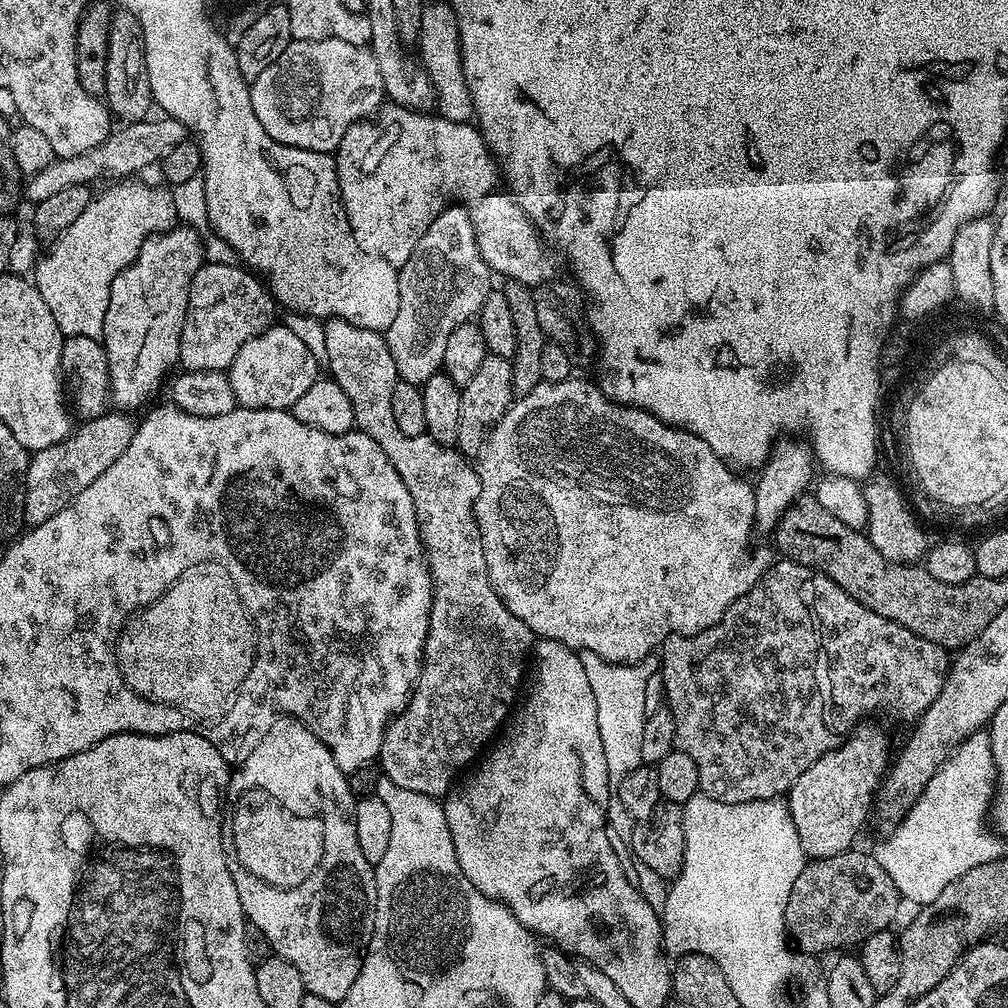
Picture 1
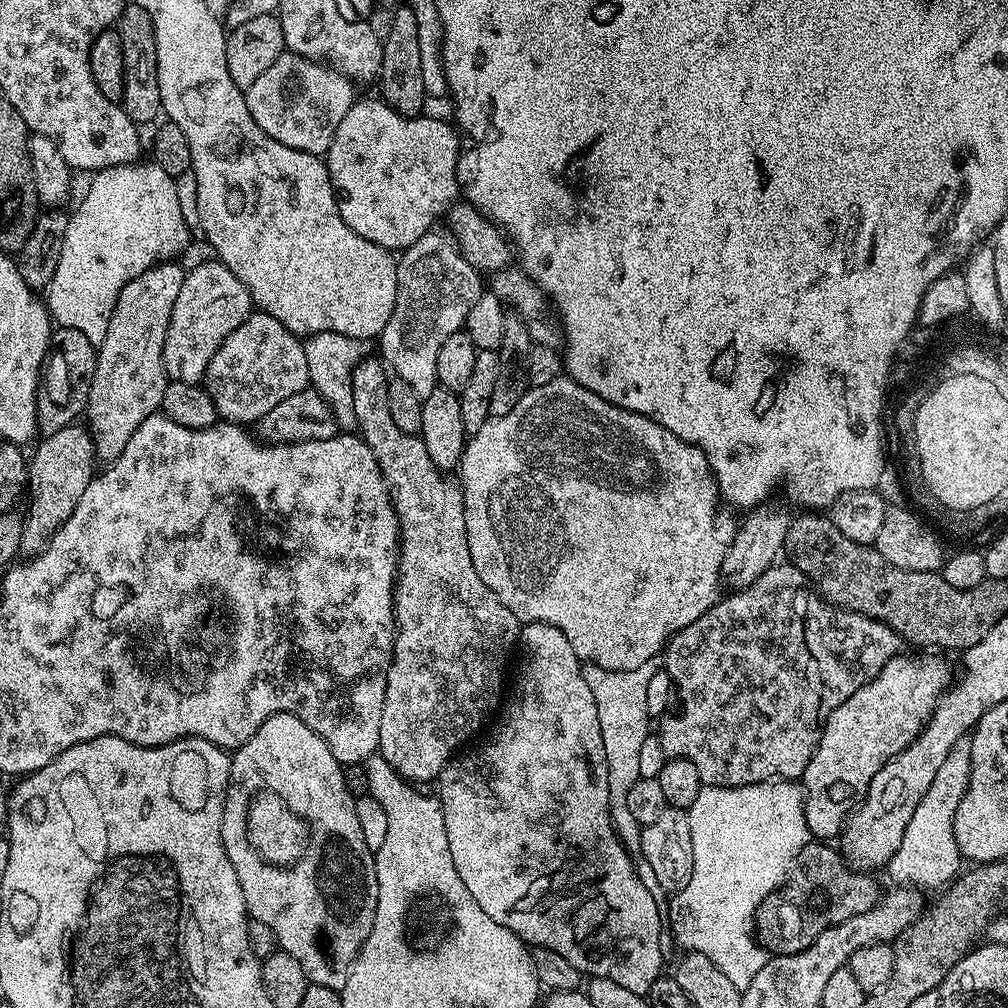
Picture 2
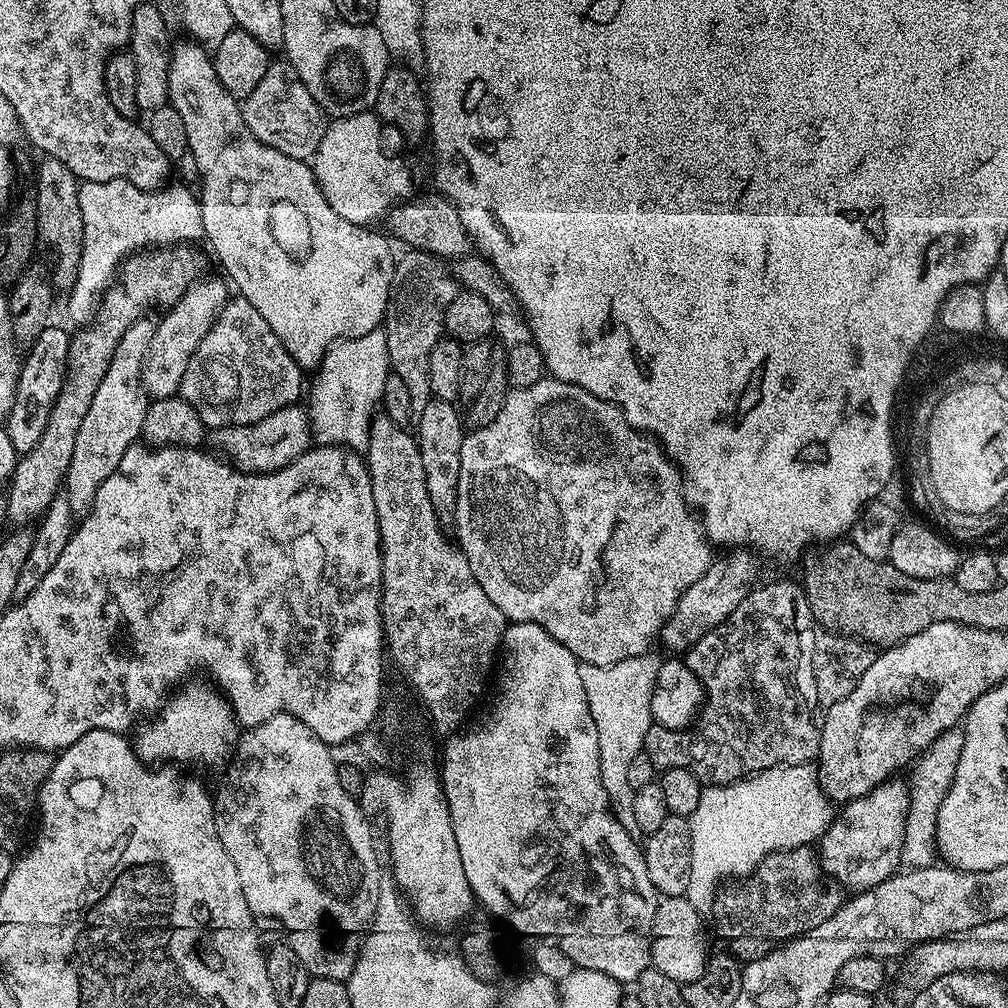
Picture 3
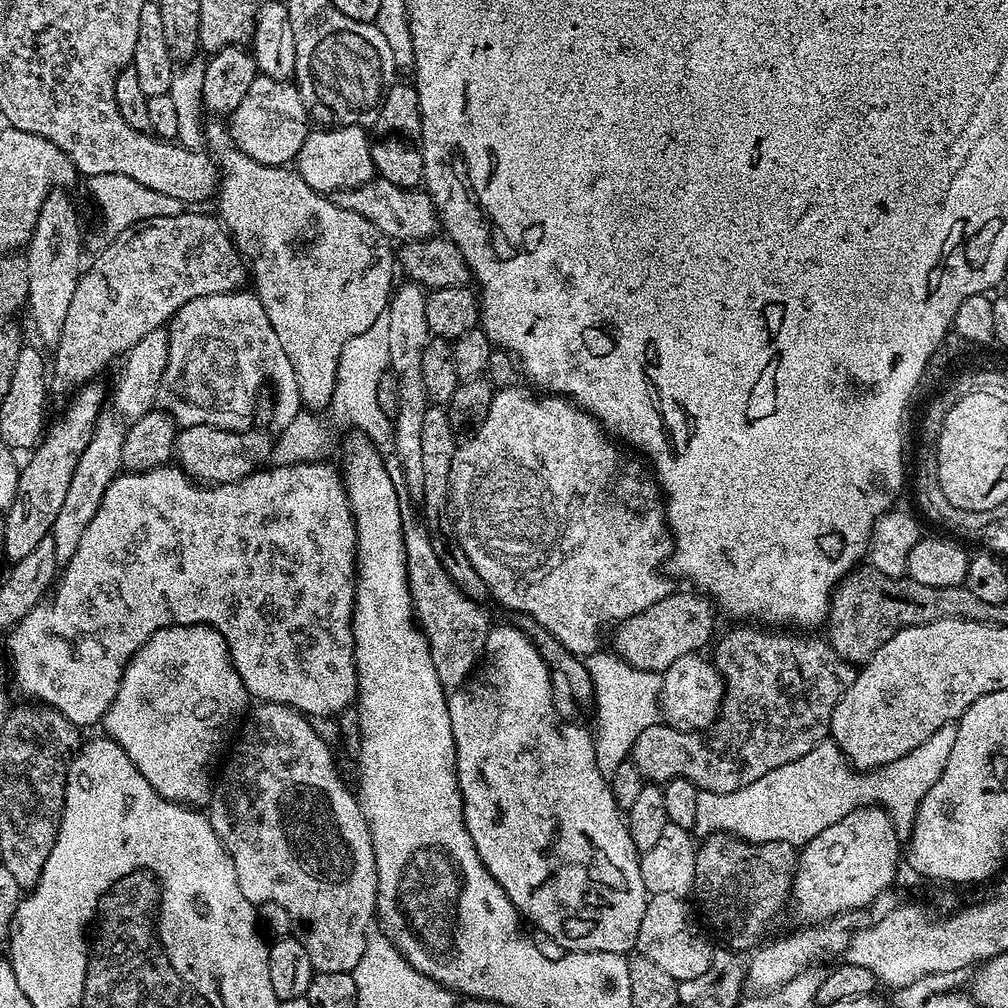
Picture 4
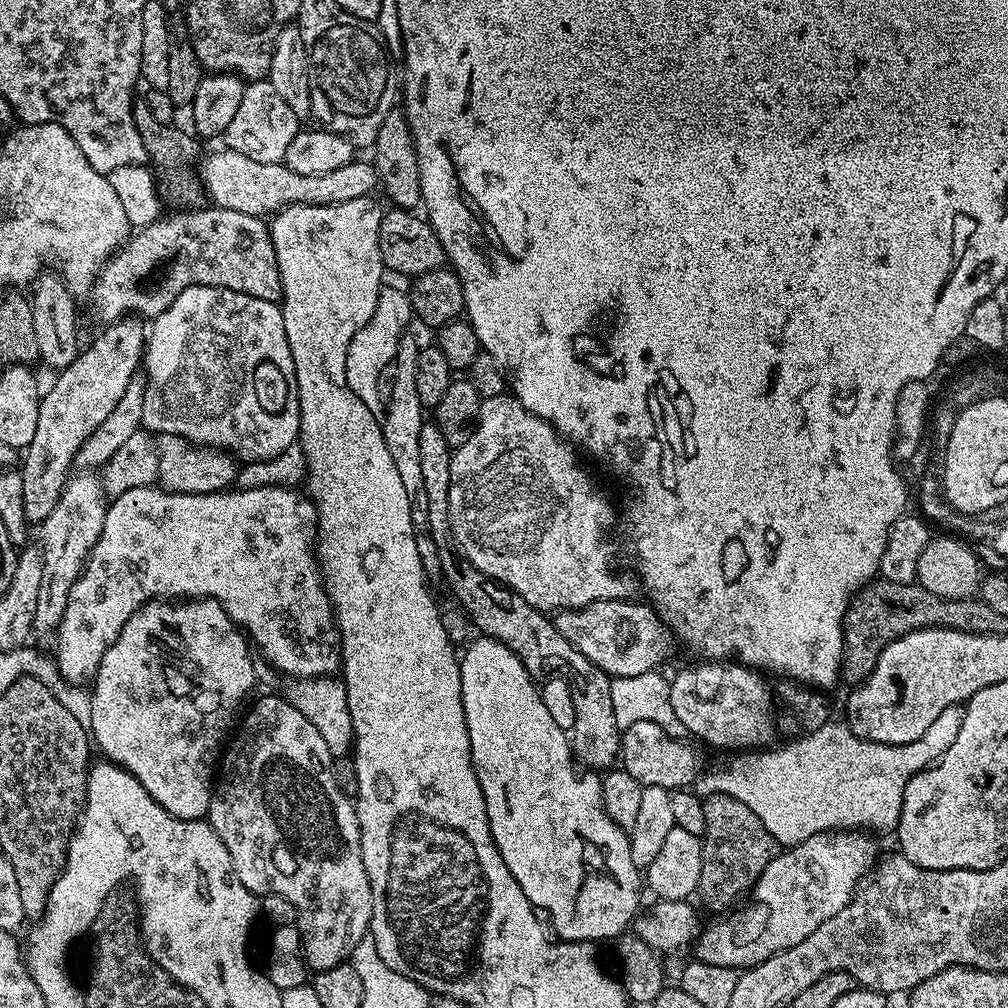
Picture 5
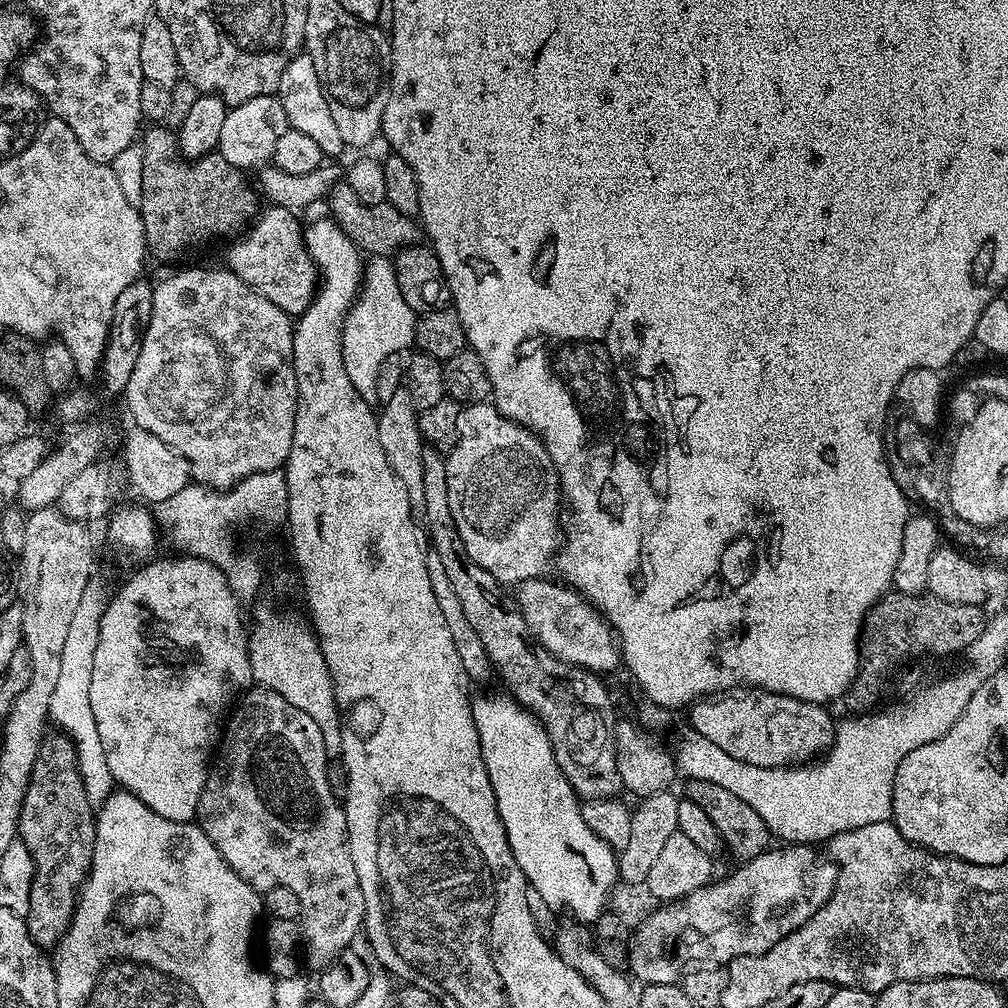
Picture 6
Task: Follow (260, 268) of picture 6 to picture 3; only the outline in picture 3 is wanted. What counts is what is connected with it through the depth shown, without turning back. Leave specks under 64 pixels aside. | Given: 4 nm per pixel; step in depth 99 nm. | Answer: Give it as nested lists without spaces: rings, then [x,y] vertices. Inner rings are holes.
[[[188,242],[171,246],[156,246],[151,250],[140,250],[121,263],[118,275],[101,295],[96,315],[77,331],[80,333],[72,336],[68,351],[68,372],[64,375],[64,385],[62,390],[58,390],[58,398],[54,398],[54,406],[50,410],[46,430],[42,434],[42,438],[38,438],[38,446],[34,446],[34,450],[23,453],[16,461],[14,474],[6,485],[8,522],[11,521],[14,526],[24,526],[30,520],[32,520],[31,522],[37,521],[48,509],[50,502],[58,496],[64,477],[68,474],[70,458],[74,458],[74,438],[78,434],[78,426],[82,426],[82,418],[86,418],[86,410],[90,410],[94,390],[98,390],[98,385],[102,382],[102,374],[106,374],[106,366],[110,364],[110,358],[114,354],[118,342],[122,340],[122,334],[126,334],[126,330],[130,330],[134,321],[151,313],[148,311],[155,304],[160,307],[160,310],[171,308],[178,302],[178,298],[182,298],[182,294],[186,294],[186,290],[191,284],[196,283],[204,275],[204,256],[196,249],[196,246]]]

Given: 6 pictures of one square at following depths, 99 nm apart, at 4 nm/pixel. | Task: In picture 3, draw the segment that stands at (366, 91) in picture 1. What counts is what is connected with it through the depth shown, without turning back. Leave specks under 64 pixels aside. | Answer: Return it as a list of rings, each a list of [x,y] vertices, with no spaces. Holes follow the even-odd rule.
[[[287,62],[269,63],[266,74],[258,86],[242,102],[244,121],[254,134],[266,146],[274,150],[282,150],[282,154],[290,154],[295,160],[311,161],[318,150],[318,142],[322,142],[322,134],[326,127],[326,114],[318,106],[316,99],[306,90],[302,78],[292,65]]]

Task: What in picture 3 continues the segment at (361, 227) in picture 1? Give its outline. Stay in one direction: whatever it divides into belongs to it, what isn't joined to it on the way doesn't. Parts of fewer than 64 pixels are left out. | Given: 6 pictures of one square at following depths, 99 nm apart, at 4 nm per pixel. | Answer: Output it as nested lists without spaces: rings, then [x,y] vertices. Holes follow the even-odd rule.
[[[375,111],[333,119],[325,127],[322,142],[318,142],[318,150],[312,155],[312,173],[322,190],[324,201],[330,210],[334,210],[334,214],[338,214],[338,218],[346,218],[346,222],[375,225],[375,220],[383,221],[391,208],[413,195],[412,172],[402,157],[391,156],[384,149],[384,136],[380,133],[380,128],[382,129],[382,121]]]

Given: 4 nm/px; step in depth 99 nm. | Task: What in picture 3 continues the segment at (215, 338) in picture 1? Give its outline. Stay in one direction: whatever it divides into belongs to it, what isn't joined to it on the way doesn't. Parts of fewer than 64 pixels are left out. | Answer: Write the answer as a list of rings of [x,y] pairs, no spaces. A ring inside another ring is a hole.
[[[201,278],[191,284],[186,294],[182,294],[182,298],[178,298],[178,302],[161,315],[164,317],[159,317],[154,338],[150,338],[148,353],[142,366],[144,390],[152,400],[177,395],[182,374],[186,374],[186,366],[194,350],[198,350],[198,342],[206,338],[210,326],[214,326],[216,317],[230,299],[229,285],[223,279],[220,279],[221,281],[208,279]]]

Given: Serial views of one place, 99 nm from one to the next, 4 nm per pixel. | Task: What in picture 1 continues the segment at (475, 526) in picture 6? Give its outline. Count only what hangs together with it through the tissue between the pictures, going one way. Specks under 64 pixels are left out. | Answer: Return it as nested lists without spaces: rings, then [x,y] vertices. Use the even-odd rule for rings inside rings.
[[[569,378],[562,382],[554,382],[553,384],[541,382],[538,386],[534,386],[534,390],[530,390],[530,394],[519,397],[513,403],[512,407],[508,409],[507,414],[488,433],[484,441],[484,450],[478,457],[480,493],[478,494],[478,502],[476,503],[476,521],[478,522],[478,530],[482,534],[482,554],[486,554],[486,570],[488,571],[490,582],[498,594],[498,598],[502,598],[506,610],[510,610],[510,614],[514,614],[514,618],[526,622],[526,626],[532,631],[533,637],[541,640],[557,640],[571,648],[593,652],[594,654],[598,654],[600,660],[605,660],[608,664],[638,664],[641,660],[645,660],[647,656],[653,655],[663,645],[664,639],[667,636],[693,636],[696,632],[701,632],[710,626],[714,626],[720,621],[722,614],[726,614],[728,607],[738,597],[746,594],[754,587],[760,581],[760,577],[768,571],[770,559],[768,560],[766,549],[758,549],[753,556],[748,553],[748,543],[751,542],[752,532],[754,533],[754,529],[756,528],[756,511],[754,510],[756,494],[753,485],[751,483],[747,484],[740,477],[743,475],[739,471],[734,470],[732,465],[726,463],[722,458],[718,458],[718,454],[714,454],[714,450],[710,450],[710,446],[706,446],[706,442],[702,442],[702,438],[698,438],[681,428],[676,428],[672,424],[662,422],[652,412],[647,412],[641,408],[632,408],[629,404],[614,402],[609,396],[604,395],[593,381],[591,384],[588,380],[576,379]]]

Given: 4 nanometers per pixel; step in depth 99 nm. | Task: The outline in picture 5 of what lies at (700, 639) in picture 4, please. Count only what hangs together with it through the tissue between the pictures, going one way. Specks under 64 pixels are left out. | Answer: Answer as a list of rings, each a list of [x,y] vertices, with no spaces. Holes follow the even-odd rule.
[[[599,600],[585,608],[569,608],[557,612],[554,623],[562,638],[570,642],[594,666],[613,678],[634,678],[638,674],[657,671],[660,663],[672,652],[674,633],[651,603],[636,604],[630,600]]]

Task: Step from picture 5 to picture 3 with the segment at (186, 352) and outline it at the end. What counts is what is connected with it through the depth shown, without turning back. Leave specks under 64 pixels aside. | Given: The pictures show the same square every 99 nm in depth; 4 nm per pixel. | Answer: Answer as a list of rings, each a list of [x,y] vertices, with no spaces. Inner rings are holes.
[[[242,298],[229,299],[214,326],[198,342],[198,350],[182,374],[179,396],[202,418],[205,429],[230,428],[234,424],[249,424],[274,414],[274,410],[295,404],[300,396],[300,376],[302,369],[294,358],[278,342],[278,334],[270,330],[270,325]]]

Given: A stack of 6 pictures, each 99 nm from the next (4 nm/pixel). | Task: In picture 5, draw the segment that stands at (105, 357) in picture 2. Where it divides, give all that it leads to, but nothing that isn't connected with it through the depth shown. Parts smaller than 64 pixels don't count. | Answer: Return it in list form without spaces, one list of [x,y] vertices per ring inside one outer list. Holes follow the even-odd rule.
[[[88,470],[76,475],[64,485],[58,498],[58,506],[54,506],[54,510],[38,528],[38,547],[44,565],[38,607],[34,610],[37,633],[55,633],[56,627],[62,622],[62,616],[66,614],[66,604],[70,602],[70,592],[74,590],[74,582],[78,582],[88,555],[94,550],[94,542],[98,542],[98,534],[102,534],[102,522],[108,513],[101,477]]]

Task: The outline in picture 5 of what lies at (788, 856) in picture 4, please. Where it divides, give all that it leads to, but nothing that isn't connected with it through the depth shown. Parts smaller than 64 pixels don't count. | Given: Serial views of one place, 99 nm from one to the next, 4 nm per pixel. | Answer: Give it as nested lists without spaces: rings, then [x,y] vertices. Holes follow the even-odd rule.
[[[721,792],[711,793],[704,800],[706,826],[702,837],[703,843],[720,844],[720,856],[705,854],[702,858],[702,874],[698,878],[698,896],[701,896],[712,908],[728,910],[739,896],[747,897],[751,893],[756,880],[770,866],[770,862],[780,853],[782,846],[762,826],[758,814],[746,806],[746,802],[738,802],[738,798],[730,798]]]

